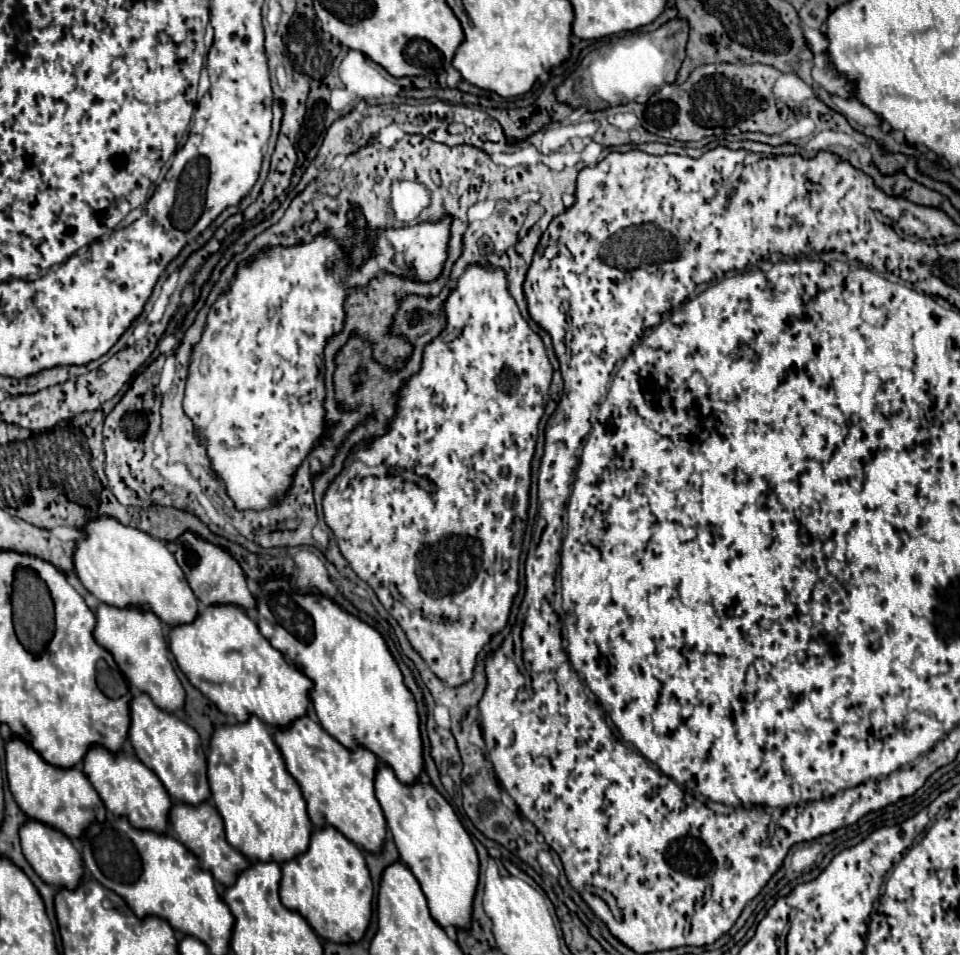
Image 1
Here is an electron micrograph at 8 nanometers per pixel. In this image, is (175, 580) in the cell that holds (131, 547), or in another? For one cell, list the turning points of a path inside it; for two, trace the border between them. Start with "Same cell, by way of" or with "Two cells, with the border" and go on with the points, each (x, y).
Same cell, by way of (152, 564)

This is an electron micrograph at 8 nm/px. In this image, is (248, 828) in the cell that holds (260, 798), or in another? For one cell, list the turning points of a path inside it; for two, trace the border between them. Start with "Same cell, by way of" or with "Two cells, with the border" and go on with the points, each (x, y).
Same cell, by way of (244, 819)

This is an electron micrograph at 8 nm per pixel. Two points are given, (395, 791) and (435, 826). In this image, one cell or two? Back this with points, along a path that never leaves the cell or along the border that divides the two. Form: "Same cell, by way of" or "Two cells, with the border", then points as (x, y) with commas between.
Same cell, by way of (414, 809)

